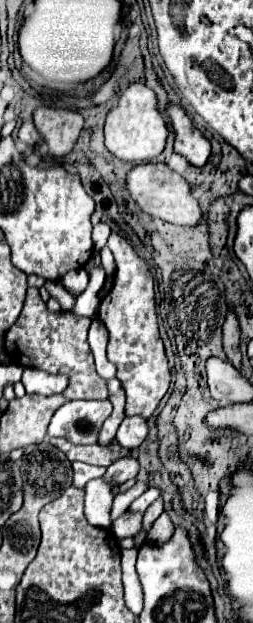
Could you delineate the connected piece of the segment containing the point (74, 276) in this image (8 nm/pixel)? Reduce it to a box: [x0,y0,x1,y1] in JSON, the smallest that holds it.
[61,268,87,296]

